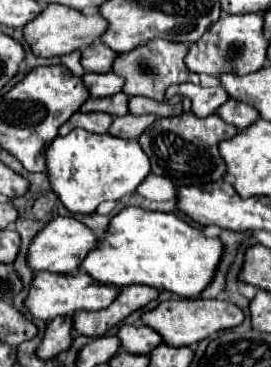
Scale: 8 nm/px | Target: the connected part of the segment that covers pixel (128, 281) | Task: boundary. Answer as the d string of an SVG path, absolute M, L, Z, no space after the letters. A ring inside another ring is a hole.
M124 207L110 219L106 233L98 241L98 249L84 257L80 269L100 283L120 287L148 285L180 297L196 297L210 283L220 255L220 239L204 237L198 227L192 227L180 215Z

